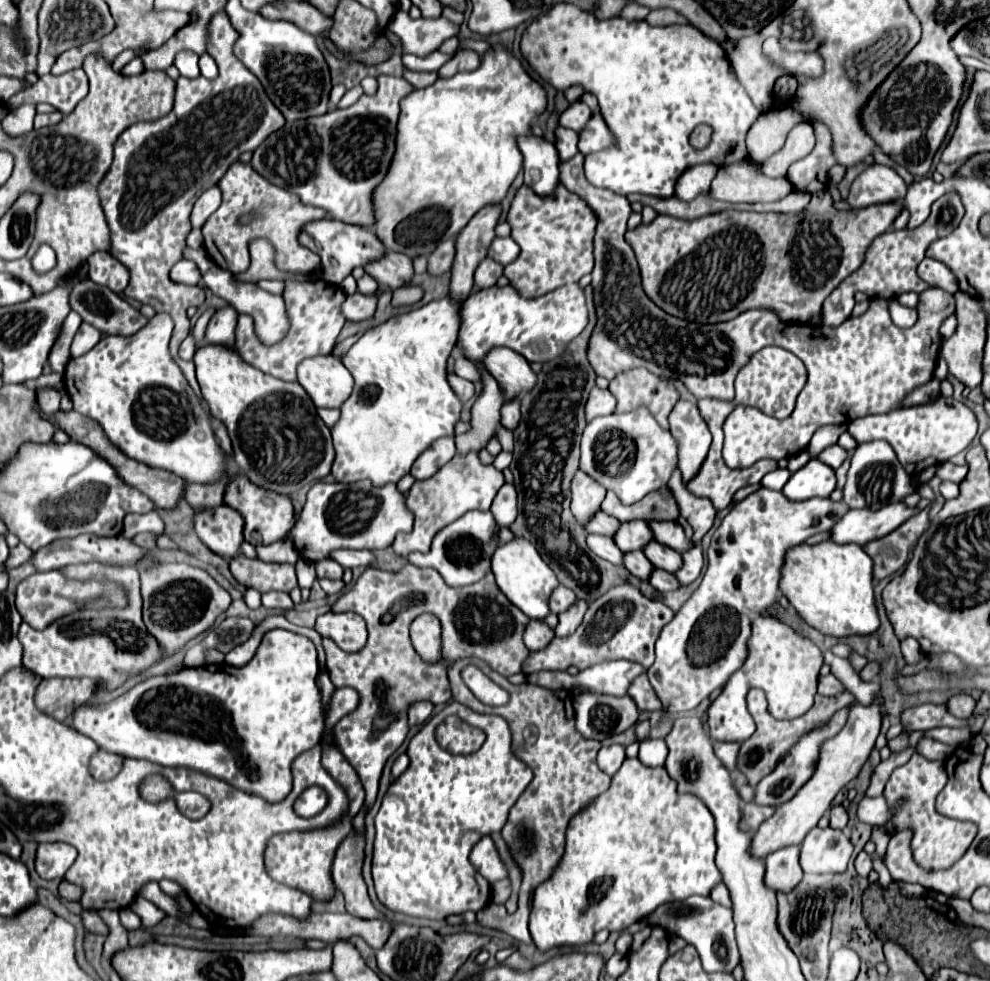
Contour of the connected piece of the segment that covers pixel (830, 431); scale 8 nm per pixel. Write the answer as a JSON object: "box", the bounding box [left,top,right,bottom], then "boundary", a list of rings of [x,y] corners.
{"box":[808,426,846,458],"boundary":[[[828,426],[828,428],[818,428],[818,432],[812,436],[808,444],[808,452],[812,458],[818,458],[824,448],[830,448],[838,444],[840,434],[846,432],[846,426]]]}

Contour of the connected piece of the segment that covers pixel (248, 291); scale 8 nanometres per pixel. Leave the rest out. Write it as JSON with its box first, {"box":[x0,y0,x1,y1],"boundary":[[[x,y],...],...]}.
{"box":[204,266,290,346],"boundary":[[[212,266],[206,276],[204,276],[208,288],[224,298],[232,308],[236,308],[236,312],[240,314],[250,314],[254,318],[254,330],[256,330],[256,336],[260,338],[262,344],[266,346],[274,346],[278,342],[282,342],[286,338],[286,332],[290,330],[290,318],[286,314],[286,304],[284,304],[284,298],[282,296],[274,296],[262,288],[258,288],[256,284],[250,284],[250,282],[242,282],[242,280],[236,280],[232,272],[220,268],[220,266]]]}

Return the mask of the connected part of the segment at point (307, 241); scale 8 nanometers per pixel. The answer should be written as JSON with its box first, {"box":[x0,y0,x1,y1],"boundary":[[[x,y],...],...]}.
{"box":[300,220,386,286],"boundary":[[[316,220],[314,224],[306,224],[300,232],[300,240],[306,248],[316,252],[322,258],[322,280],[328,284],[338,286],[356,266],[366,266],[386,256],[386,246],[380,242],[378,236],[370,228],[358,228],[340,220]]]}

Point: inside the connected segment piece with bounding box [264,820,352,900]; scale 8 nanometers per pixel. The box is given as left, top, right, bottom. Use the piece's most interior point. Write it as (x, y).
(304, 859)

